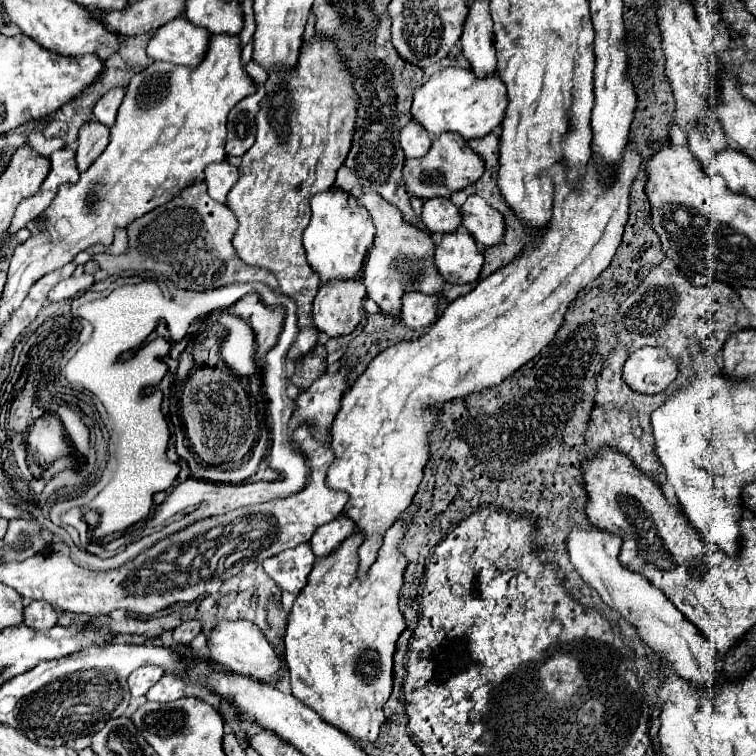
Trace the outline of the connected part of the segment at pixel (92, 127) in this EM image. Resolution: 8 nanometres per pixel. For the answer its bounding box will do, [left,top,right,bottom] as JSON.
[76,119,108,171]

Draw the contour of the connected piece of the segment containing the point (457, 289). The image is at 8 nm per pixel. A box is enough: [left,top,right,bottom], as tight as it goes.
[442,283,476,299]

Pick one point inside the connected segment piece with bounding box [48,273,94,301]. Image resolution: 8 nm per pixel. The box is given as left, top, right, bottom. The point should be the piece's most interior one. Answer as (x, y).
(69, 288)

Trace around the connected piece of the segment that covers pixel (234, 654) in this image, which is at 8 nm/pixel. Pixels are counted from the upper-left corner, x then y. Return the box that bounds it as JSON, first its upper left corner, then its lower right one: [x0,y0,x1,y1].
[208,619,282,683]

